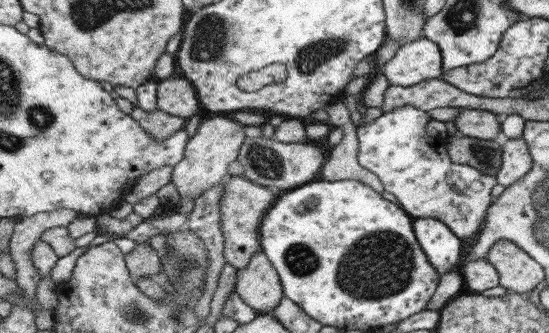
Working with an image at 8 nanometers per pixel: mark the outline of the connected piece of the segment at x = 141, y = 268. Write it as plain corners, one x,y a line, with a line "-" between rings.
148,241
135,243
134,248
124,255
124,265
133,281
138,277
157,274
160,271
160,260
158,252
151,248

